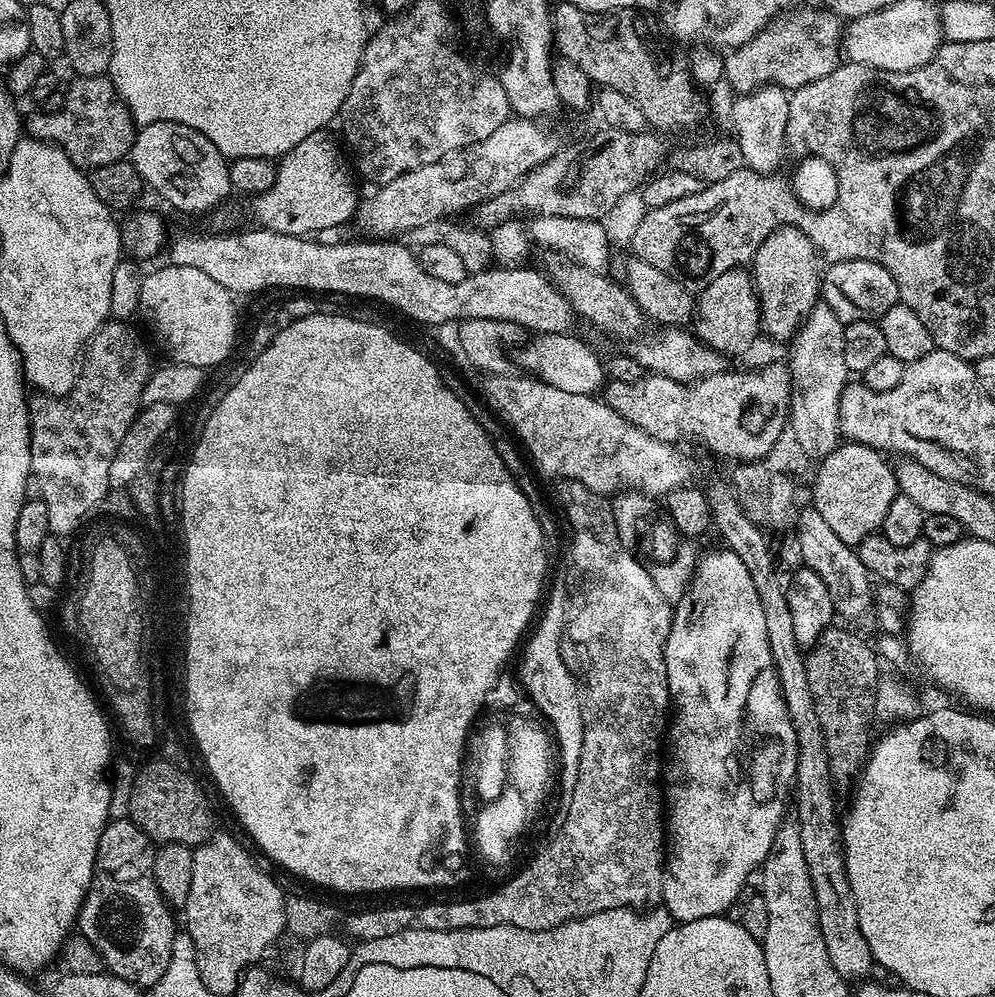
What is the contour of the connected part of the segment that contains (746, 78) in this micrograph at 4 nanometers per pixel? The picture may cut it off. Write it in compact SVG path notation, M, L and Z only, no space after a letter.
M813 11L800 12L789 20L773 20L753 40L723 57L723 79L733 88L733 93L747 94L765 86L795 90L818 78L826 78L826 74L838 67L842 60L841 21L828 11Z

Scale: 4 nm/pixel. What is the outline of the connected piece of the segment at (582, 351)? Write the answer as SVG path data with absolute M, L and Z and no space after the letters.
M546 332L533 335L529 344L524 344L514 352L514 360L524 367L528 376L541 380L543 384L558 386L558 390L566 390L570 394L586 394L596 396L606 384L606 364L599 360L595 352L573 334Z

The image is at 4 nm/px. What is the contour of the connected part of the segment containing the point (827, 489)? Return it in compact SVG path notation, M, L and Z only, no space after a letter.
M844 442L815 465L811 507L816 508L826 525L846 544L858 546L868 536L879 533L886 510L898 495L893 465L883 459L887 460L877 449Z

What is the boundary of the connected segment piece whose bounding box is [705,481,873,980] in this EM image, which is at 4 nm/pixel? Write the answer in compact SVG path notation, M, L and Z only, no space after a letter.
M716 482L705 491L710 506L712 525L725 540L725 547L741 559L750 573L752 588L758 592L760 611L766 616L769 657L776 664L777 681L784 696L785 713L790 717L793 728L796 754L796 817L800 825L802 850L806 864L810 866L811 886L818 902L819 929L826 942L830 962L841 977L857 980L867 977L872 967L872 948L866 942L863 925L858 922L856 893L849 884L846 856L842 843L842 826L838 824L836 804L832 792L834 777L829 770L829 754L825 746L821 723L814 711L814 700L807 681L803 651L797 644L792 626L792 615L787 600L788 587L780 582L765 532L745 514L729 483Z

